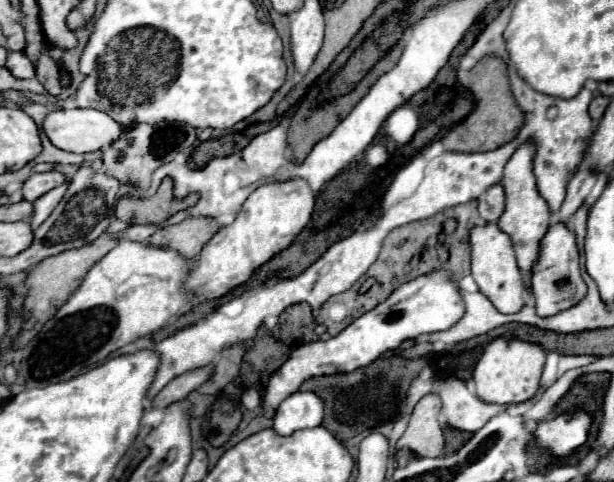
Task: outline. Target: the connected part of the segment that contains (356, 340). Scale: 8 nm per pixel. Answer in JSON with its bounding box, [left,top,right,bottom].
[263,270,463,418]

